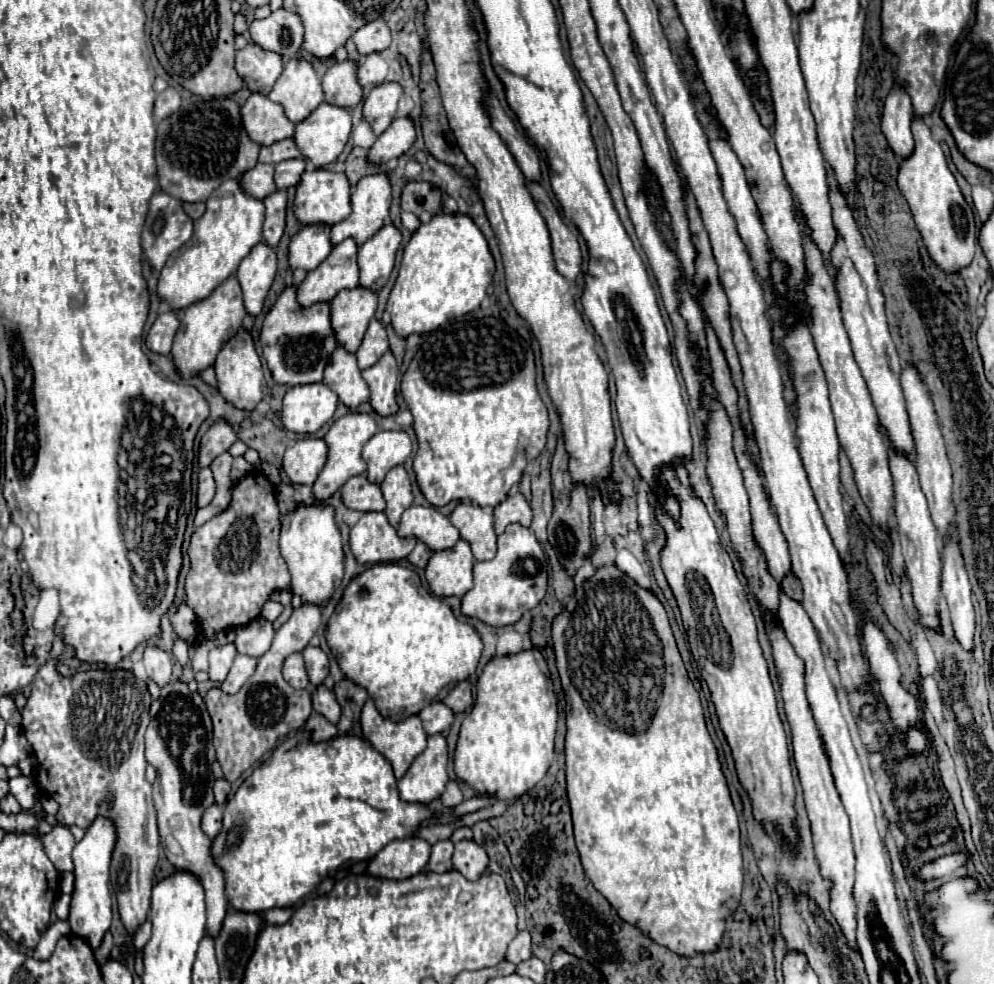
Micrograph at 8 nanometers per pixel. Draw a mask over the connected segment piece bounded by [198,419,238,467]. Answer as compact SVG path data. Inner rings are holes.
M216 419L200 441L200 467L208 467L220 453L228 451L234 441L238 441L236 429L226 419Z

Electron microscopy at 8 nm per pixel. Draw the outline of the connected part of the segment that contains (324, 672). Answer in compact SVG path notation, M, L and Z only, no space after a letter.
M308 645L302 651L302 655L304 655L304 661L306 661L306 671L308 671L312 687L320 685L328 677L328 657L326 657L326 653L320 647Z

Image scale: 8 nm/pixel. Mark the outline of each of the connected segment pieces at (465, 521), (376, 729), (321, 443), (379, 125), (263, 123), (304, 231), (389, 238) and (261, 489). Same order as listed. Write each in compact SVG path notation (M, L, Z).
M458 503L450 521L458 527L460 537L470 543L476 561L488 561L496 555L494 515L472 503Z
M368 699L368 703L364 703L364 711L360 713L360 725L362 725L362 735L364 739L368 739L372 743L372 747L376 751L380 751L394 767L394 773L396 773L396 779L400 779L406 769L410 767L410 763L414 761L414 757L418 757L424 747L426 747L426 731L422 729L422 723L418 719L418 715L410 715L408 719L404 721L390 721L390 719L384 719L378 709L374 707L374 701Z
M306 437L296 441L284 453L284 471L292 483L312 485L326 465L328 445L324 439Z
M382 83L370 91L368 99L364 101L364 119L372 125L376 135L384 133L396 117L398 101L402 95L404 91L398 83Z
M252 93L242 107L244 129L258 145L272 145L280 139L292 137L296 123L292 123L280 103L262 93Z
M304 225L290 241L290 265L292 269L312 271L330 255L330 251L330 225Z
M386 221L386 225L376 235L372 235L372 239L360 245L358 251L360 287L380 291L386 285L394 269L396 251L400 243L402 243L400 229L392 221Z
M250 471L244 479L240 479L234 487L228 509L194 531L188 547L190 573L186 577L186 597L188 605L198 617L202 639L212 639L222 629L240 627L256 619L262 611L262 605L270 599L272 591L290 587L290 573L278 551L278 531L280 503L274 485L264 477L262 471Z

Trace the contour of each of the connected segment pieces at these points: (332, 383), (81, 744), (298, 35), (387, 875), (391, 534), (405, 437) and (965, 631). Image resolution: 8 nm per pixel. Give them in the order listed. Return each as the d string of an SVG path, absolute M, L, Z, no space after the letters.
M342 345L336 347L328 367L324 369L324 383L350 409L356 409L370 397L368 383L362 379L360 369L356 365L356 355L348 353Z
M48 661L36 673L30 697L22 711L22 731L38 759L36 783L60 807L54 815L60 825L78 825L88 829L96 817L112 819L116 827L116 847L112 851L110 881L116 891L118 909L128 933L146 921L150 911L150 889L154 885L154 867L158 863L158 827L152 803L152 787L144 777L148 761L144 759L144 733L150 723L150 693L146 683L134 673L122 669L90 669L74 677L60 677L54 661Z
M282 7L272 11L266 19L254 19L250 25L250 37L262 49L294 57L304 43L304 25L300 15Z
M420 837L388 843L366 867L366 875L380 879L408 879L418 875L430 857L430 843Z
M380 511L364 513L350 531L350 549L358 563L390 563L410 555L416 537L400 537Z
M378 431L366 445L364 445L364 459L368 461L368 479L372 483L382 483L386 473L402 465L408 455L412 453L412 439L406 431Z
M950 543L942 549L942 595L948 603L950 621L954 627L954 635L964 651L974 649L974 607L972 607L972 593L968 575L962 563L958 543Z

